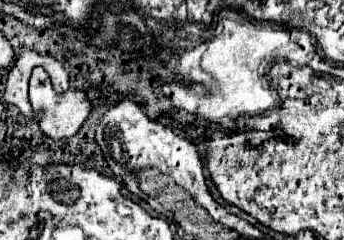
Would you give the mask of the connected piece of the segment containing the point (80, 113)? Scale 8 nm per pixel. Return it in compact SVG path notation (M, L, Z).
M34 68L30 84L42 84L42 108L34 108L40 130L54 140L74 136L88 120L92 104L84 90L58 94L44 68Z

